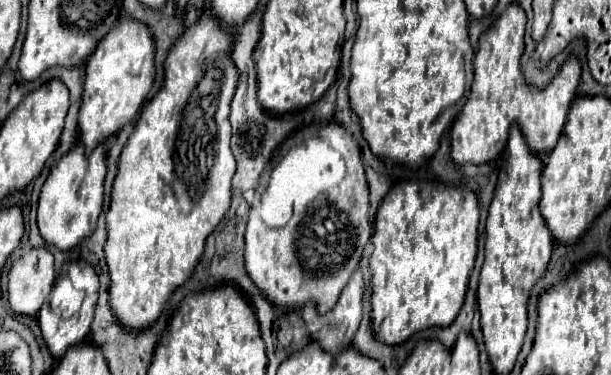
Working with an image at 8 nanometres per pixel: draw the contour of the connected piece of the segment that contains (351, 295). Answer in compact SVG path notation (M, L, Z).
M354 270L352 278L348 280L346 288L342 290L338 302L326 310L326 314L320 314L318 310L314 310L314 302L308 302L304 308L302 308L302 318L308 326L308 332L310 332L310 338L318 340L320 346L330 352L330 354L338 354L344 346L348 346L362 322L362 298L364 298L364 276L362 276L362 270Z

